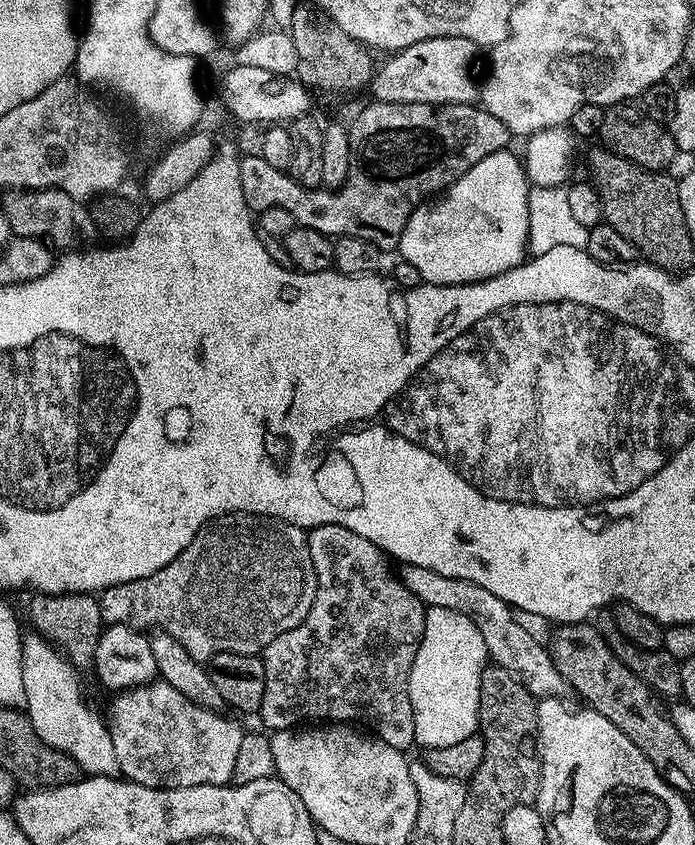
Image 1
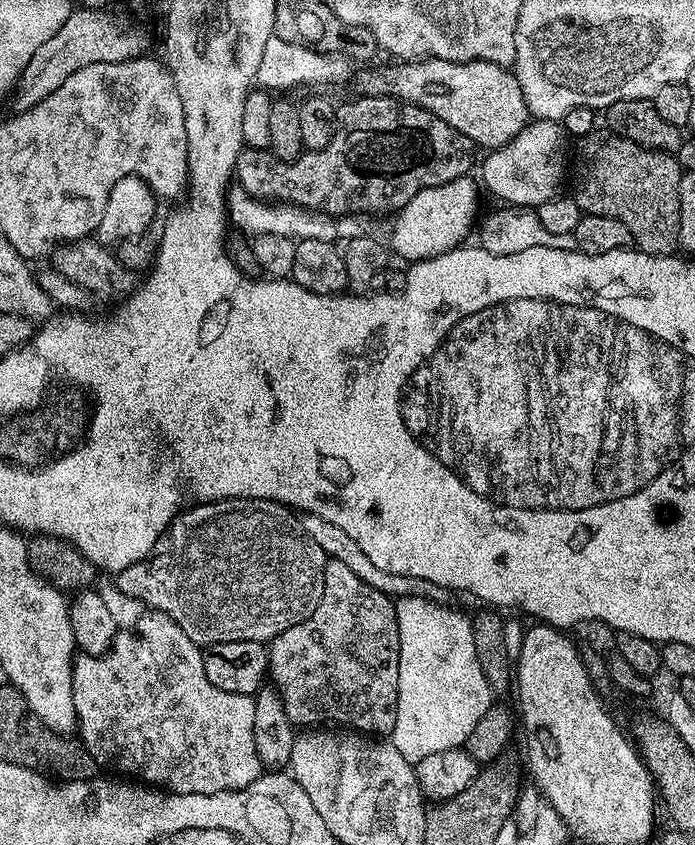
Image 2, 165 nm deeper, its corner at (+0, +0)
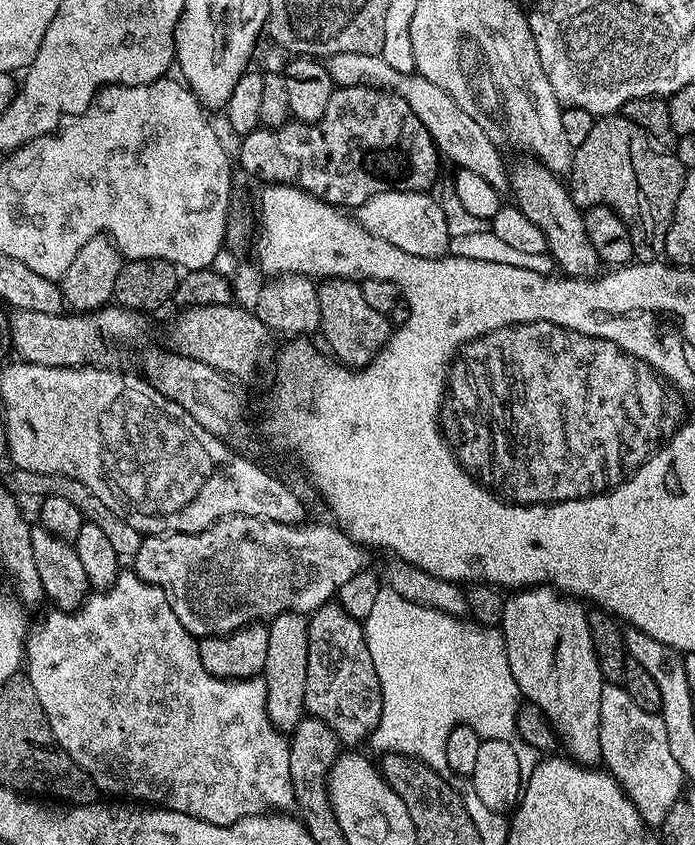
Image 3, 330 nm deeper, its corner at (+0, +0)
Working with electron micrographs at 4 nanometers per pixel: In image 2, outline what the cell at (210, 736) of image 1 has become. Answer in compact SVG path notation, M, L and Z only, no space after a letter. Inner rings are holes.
M145 611L134 630L117 631L112 639L112 645L103 656L77 655L72 662L72 686L74 690L74 710L76 711L76 726L78 739L84 749L96 759L97 765L117 768L128 778L135 778L148 786L155 786L160 790L177 792L178 794L218 794L219 792L233 792L250 786L262 774L262 765L258 758L258 750L254 748L254 699L242 694L230 694L226 690L218 690L206 678L204 669L204 654L201 645L190 642L186 634L182 634L182 626L178 626L166 614Z

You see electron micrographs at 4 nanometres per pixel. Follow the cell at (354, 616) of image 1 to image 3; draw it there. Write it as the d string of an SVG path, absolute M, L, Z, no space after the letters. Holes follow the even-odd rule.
M329 602L317 612L311 613L308 622L308 661L306 662L306 702L307 715L318 718L334 730L334 734L345 745L356 746L359 740L367 741L382 718L382 690L370 650L364 637L363 623L351 616L344 605Z

